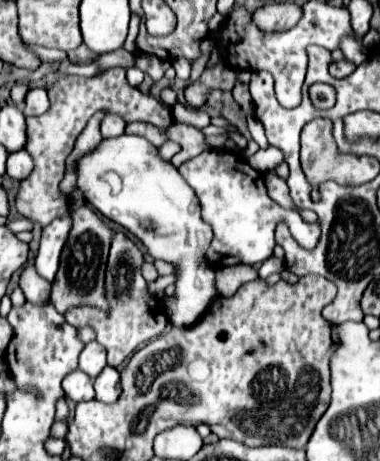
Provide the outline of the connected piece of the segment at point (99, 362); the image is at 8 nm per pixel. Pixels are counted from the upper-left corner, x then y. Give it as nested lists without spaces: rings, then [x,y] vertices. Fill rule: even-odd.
[[[92,341],[84,347],[84,351],[80,353],[80,365],[78,365],[88,377],[98,377],[98,373],[106,367],[106,349],[98,343]]]

